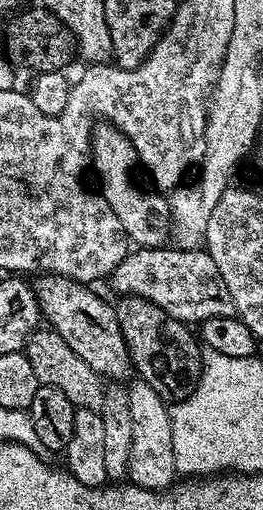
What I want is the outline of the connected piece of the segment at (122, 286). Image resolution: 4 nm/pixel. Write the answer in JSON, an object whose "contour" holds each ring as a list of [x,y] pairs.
{"contour":[[[135,247],[127,252],[124,262],[116,266],[108,283],[118,294],[144,298],[187,326],[197,325],[208,318],[235,315],[228,286],[224,286],[224,278],[220,278],[216,262],[205,250],[199,250],[197,247]]]}

